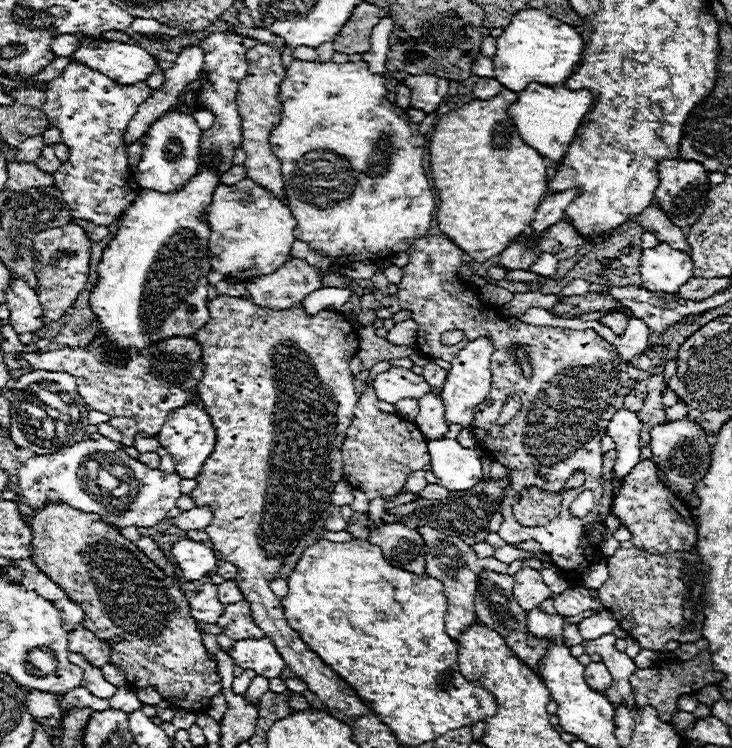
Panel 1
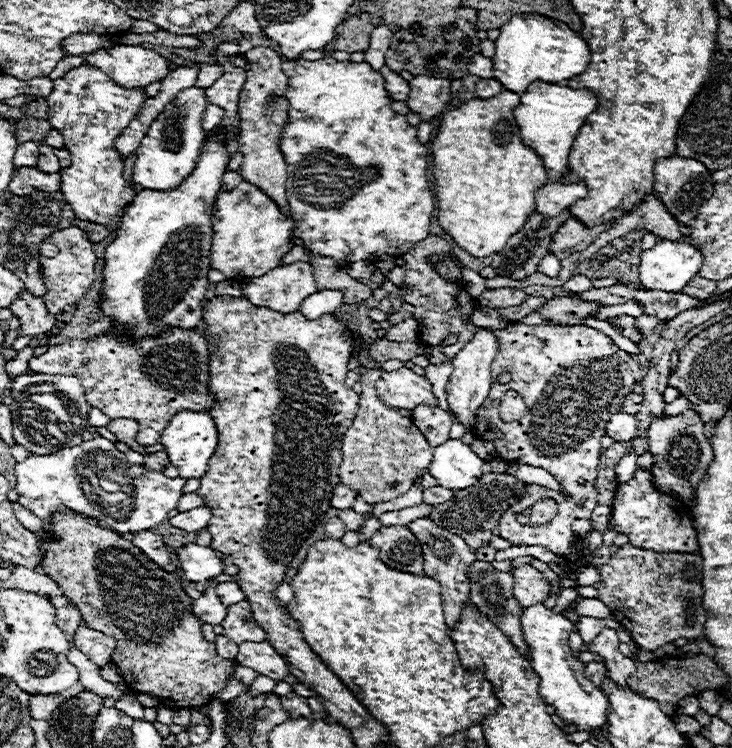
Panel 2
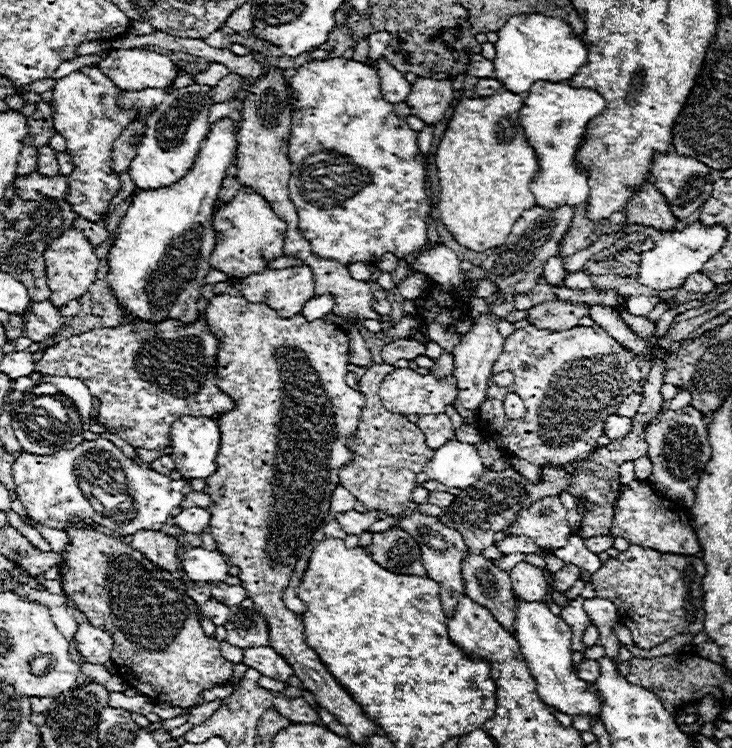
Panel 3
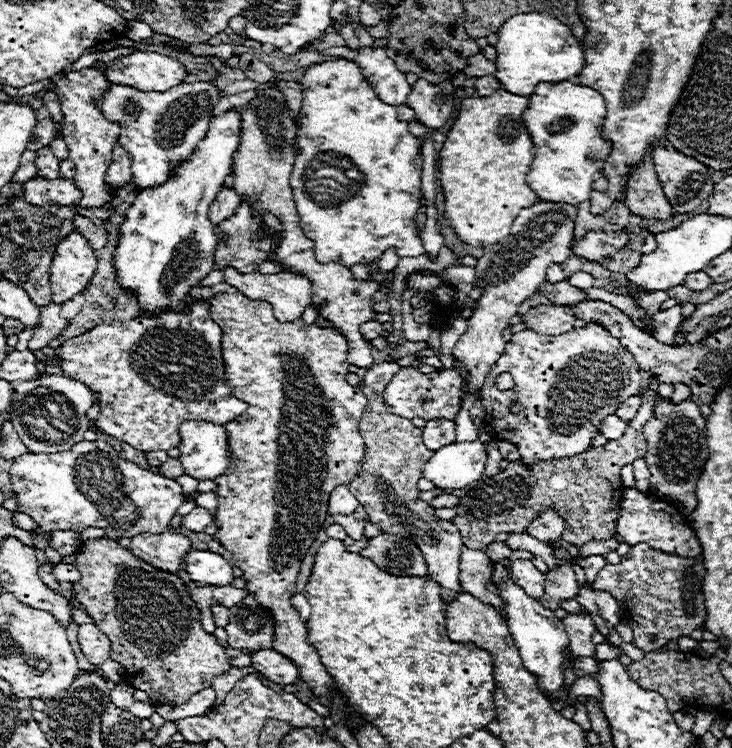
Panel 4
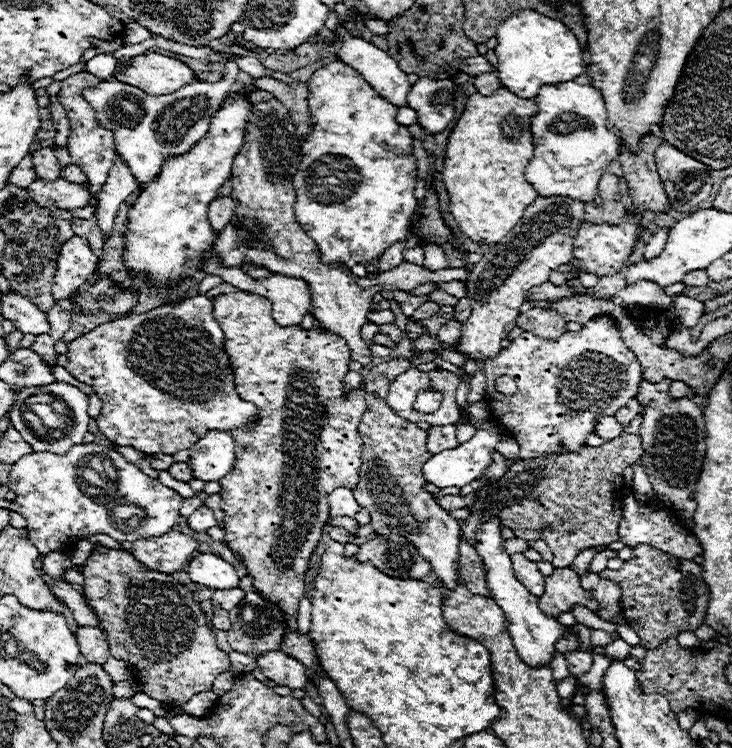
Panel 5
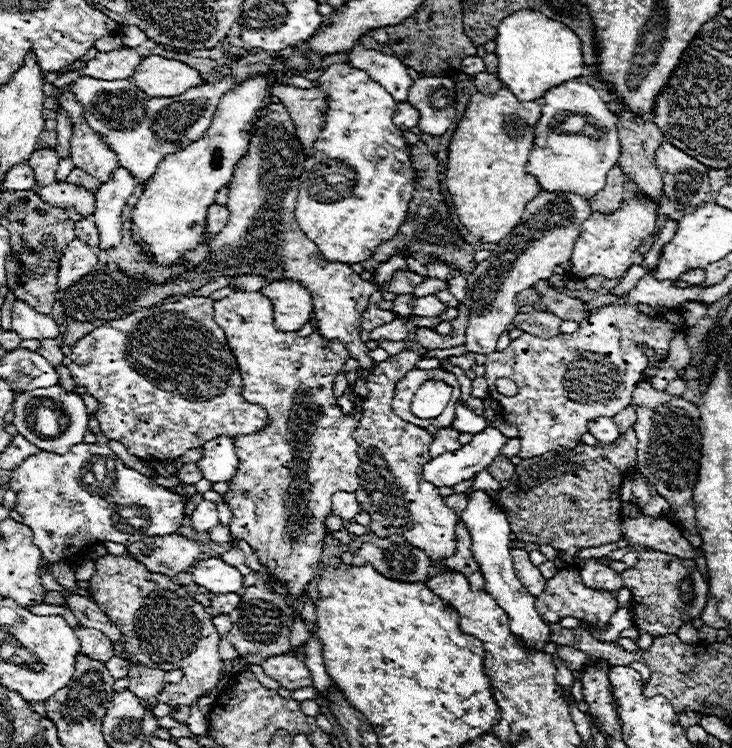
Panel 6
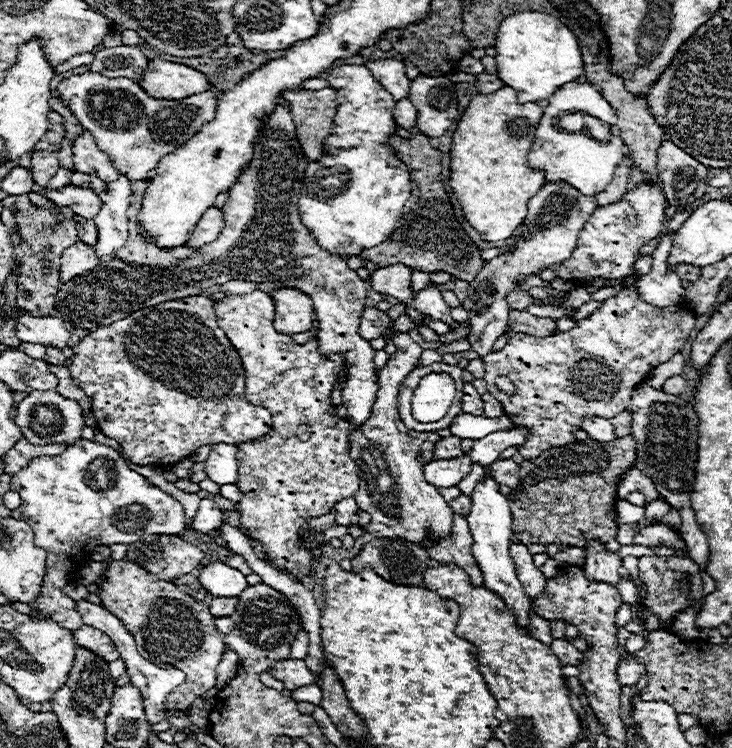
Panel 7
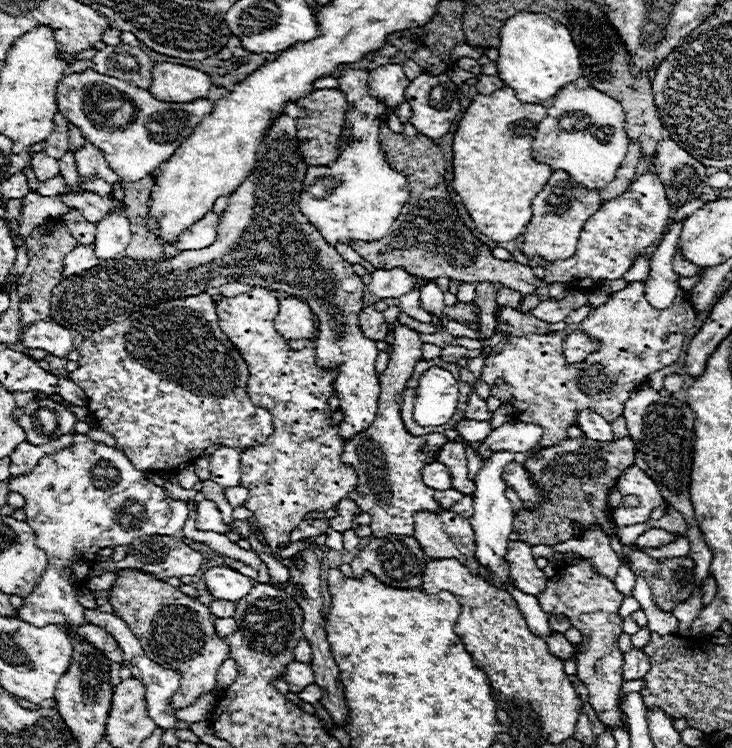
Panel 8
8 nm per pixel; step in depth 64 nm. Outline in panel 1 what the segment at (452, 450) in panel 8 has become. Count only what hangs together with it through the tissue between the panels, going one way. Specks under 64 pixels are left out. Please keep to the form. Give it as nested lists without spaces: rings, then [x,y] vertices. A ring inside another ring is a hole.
[[[432,390],[428,392],[428,396],[420,398],[418,416],[414,424],[420,428],[426,440],[442,440],[444,434],[448,432],[448,426],[444,420],[444,404]]]

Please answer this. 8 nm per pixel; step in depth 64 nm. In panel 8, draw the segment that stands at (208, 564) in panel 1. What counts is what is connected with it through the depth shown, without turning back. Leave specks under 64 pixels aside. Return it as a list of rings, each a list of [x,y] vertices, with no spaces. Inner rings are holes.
[[[226,566],[210,568],[204,574],[204,582],[206,582],[210,594],[218,600],[238,602],[252,590],[252,582],[246,576],[242,576],[240,572],[236,572],[232,568],[226,568]]]

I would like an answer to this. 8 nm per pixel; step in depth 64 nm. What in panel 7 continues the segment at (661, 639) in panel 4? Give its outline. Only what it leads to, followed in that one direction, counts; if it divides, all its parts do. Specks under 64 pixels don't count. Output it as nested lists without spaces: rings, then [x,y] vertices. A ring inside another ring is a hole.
[[[640,556],[638,570],[640,570],[640,580],[646,586],[646,604],[642,606],[644,616],[658,614],[662,618],[662,622],[668,624],[686,606],[702,606],[702,602],[704,602],[702,578],[700,578],[700,570],[694,560],[678,558],[678,556],[664,556],[664,558]]]

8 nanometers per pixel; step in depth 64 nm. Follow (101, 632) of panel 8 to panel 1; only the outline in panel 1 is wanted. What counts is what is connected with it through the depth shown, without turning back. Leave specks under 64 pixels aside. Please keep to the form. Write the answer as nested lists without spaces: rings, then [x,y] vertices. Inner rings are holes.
[[[82,626],[76,628],[74,632],[70,632],[68,650],[84,654],[86,660],[96,668],[102,668],[106,664],[106,658],[110,656],[110,646],[106,642],[98,640],[90,630],[86,630]]]

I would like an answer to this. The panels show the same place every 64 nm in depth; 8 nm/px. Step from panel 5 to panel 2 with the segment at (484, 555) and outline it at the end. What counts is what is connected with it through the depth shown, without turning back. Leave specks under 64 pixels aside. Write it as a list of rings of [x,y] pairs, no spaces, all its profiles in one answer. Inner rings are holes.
[[[534,604],[522,610],[520,618],[524,640],[530,648],[528,660],[532,670],[540,678],[540,696],[546,704],[556,708],[556,714],[566,720],[568,724],[580,726],[580,730],[594,732],[596,728],[606,730],[606,712],[608,712],[608,698],[600,688],[596,688],[590,680],[582,676],[584,664],[572,656],[568,638],[572,632],[572,622],[566,620],[562,614],[550,612],[544,604]]]

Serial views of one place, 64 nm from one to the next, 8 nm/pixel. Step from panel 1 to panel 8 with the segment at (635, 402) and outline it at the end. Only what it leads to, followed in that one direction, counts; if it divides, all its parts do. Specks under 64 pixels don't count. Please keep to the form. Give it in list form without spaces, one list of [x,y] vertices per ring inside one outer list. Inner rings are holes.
[[[622,416],[616,418],[616,420],[612,420],[610,426],[612,426],[612,440],[620,440],[620,438],[628,436],[628,428],[626,428],[626,422],[624,422]]]

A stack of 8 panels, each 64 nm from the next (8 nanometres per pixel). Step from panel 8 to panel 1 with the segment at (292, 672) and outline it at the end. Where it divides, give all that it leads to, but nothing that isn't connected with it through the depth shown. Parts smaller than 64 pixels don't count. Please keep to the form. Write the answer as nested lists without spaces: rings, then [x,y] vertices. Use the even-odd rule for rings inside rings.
[[[270,638],[262,640],[238,640],[230,652],[234,664],[246,670],[254,670],[264,678],[280,678],[284,670],[284,660],[276,652]]]

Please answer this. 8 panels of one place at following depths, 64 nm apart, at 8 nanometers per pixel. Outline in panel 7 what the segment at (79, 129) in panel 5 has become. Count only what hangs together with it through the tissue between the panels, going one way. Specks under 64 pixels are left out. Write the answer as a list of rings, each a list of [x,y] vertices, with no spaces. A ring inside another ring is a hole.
[[[82,132],[80,138],[72,144],[72,150],[74,150],[74,170],[94,174],[104,182],[114,182],[118,178],[118,172],[112,168],[108,154],[96,146],[90,132]]]

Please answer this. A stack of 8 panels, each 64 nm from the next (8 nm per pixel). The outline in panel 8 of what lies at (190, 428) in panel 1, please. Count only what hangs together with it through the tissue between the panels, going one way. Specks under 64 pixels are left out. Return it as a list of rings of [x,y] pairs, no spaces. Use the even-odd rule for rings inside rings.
[[[222,446],[210,456],[210,474],[222,488],[240,486],[240,450]]]

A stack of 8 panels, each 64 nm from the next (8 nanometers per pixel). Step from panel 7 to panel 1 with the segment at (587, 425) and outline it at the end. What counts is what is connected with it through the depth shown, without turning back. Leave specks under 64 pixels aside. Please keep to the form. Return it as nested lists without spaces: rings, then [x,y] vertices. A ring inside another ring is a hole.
[[[620,410],[612,416],[610,424],[608,424],[608,436],[616,442],[616,450],[618,450],[618,458],[616,458],[616,466],[614,466],[614,474],[616,478],[626,478],[630,474],[630,470],[640,462],[640,420],[636,416],[636,412],[628,412],[628,410]]]

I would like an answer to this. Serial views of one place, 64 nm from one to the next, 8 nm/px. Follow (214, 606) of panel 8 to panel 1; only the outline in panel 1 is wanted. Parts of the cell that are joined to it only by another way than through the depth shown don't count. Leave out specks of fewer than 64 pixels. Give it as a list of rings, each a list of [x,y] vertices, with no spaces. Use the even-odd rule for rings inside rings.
[[[226,580],[226,582],[218,584],[218,596],[220,596],[220,602],[224,606],[234,604],[236,600],[244,600],[244,594],[240,592],[240,588],[236,586],[234,580]]]

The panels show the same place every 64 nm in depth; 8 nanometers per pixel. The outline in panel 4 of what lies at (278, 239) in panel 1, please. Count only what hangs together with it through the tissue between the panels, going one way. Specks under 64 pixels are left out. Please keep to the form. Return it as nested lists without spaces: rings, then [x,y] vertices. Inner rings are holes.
[[[246,202],[240,204],[240,208],[236,210],[234,216],[230,216],[228,220],[224,220],[218,230],[222,232],[222,238],[218,242],[218,248],[214,252],[214,262],[218,268],[224,268],[224,266],[234,266],[238,272],[244,272],[244,274],[250,274],[254,272],[264,260],[266,260],[266,252],[270,250],[272,246],[272,240],[266,236],[266,228],[278,228],[280,222],[274,218],[274,216],[264,216],[264,220],[260,220],[258,214],[252,214],[250,206]]]

